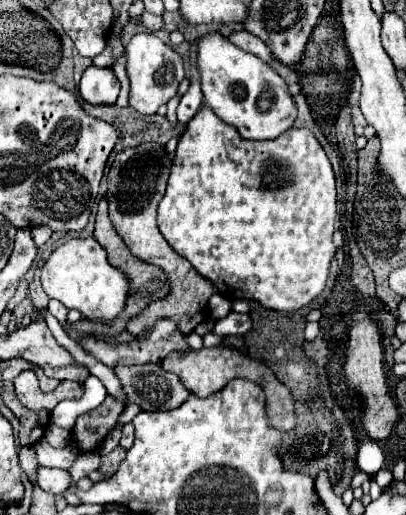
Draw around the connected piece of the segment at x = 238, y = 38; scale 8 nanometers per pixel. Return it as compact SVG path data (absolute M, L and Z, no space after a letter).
M247 30L231 32L231 34L227 36L227 40L231 40L237 48L241 48L241 50L245 50L245 52L253 52L253 54L261 56L265 62L271 62L271 58L273 58L269 46L267 46L265 42L261 42L257 36L253 36L251 32L247 32Z

